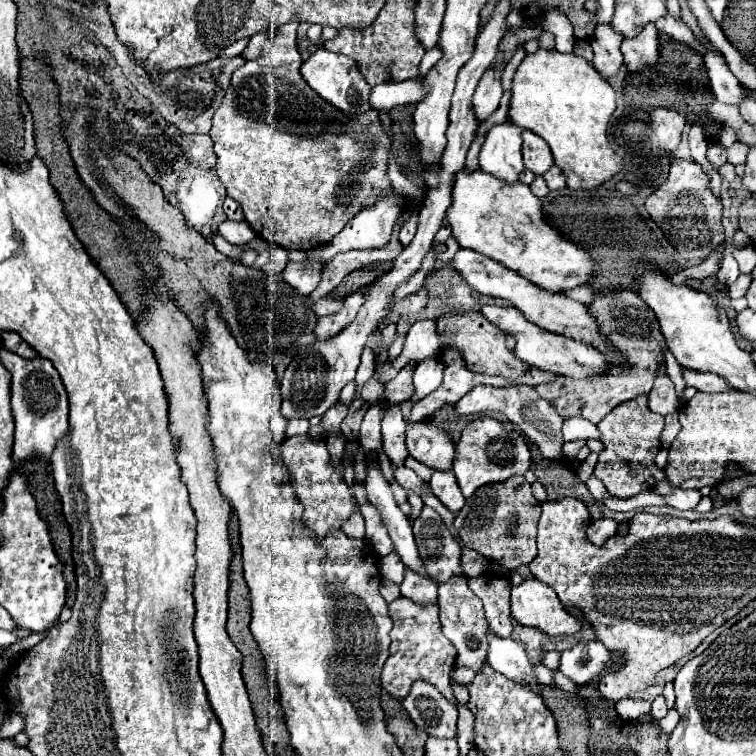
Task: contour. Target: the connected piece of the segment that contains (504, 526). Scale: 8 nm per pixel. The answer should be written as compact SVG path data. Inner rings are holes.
M516 475L504 483L482 485L476 489L476 493L468 497L464 507L456 513L454 527L466 547L506 565L508 569L516 569L536 557L536 525L540 513L540 501L532 495L530 483L522 475ZM512 519L516 521L514 525Z

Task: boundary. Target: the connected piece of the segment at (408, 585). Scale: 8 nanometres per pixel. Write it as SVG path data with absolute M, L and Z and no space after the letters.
M406 569L406 579L400 585L400 593L416 603L436 603L438 601L438 585L422 579L418 573Z

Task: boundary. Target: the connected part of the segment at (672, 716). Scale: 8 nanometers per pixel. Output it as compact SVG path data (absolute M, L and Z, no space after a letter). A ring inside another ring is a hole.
M670 709L670 711L668 711L668 715L666 715L664 719L660 719L660 721L658 721L658 723L660 723L660 729L662 729L664 733L670 733L670 731L676 727L678 719L680 719L678 711L676 711L676 709Z

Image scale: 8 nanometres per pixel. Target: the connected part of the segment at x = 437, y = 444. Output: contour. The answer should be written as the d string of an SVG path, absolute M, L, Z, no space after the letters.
M402 401L398 405L400 405L404 421L406 421L408 453L416 461L426 465L428 469L450 471L454 465L454 459L456 459L456 443L452 441L452 437L428 421L412 423L410 421L412 401Z

